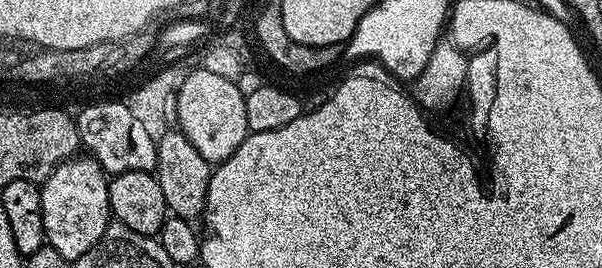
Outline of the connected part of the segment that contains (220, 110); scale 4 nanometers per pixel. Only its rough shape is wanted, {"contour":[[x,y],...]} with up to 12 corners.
{"contour":[[183,76],[175,122],[210,164],[250,134],[235,82]]}

